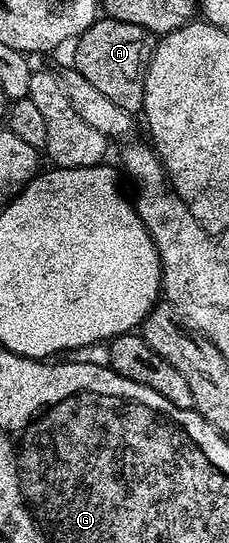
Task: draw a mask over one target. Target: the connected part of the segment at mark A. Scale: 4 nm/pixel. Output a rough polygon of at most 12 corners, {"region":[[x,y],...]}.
{"region":[[99,17],[76,39],[73,69],[137,115],[155,35]]}

